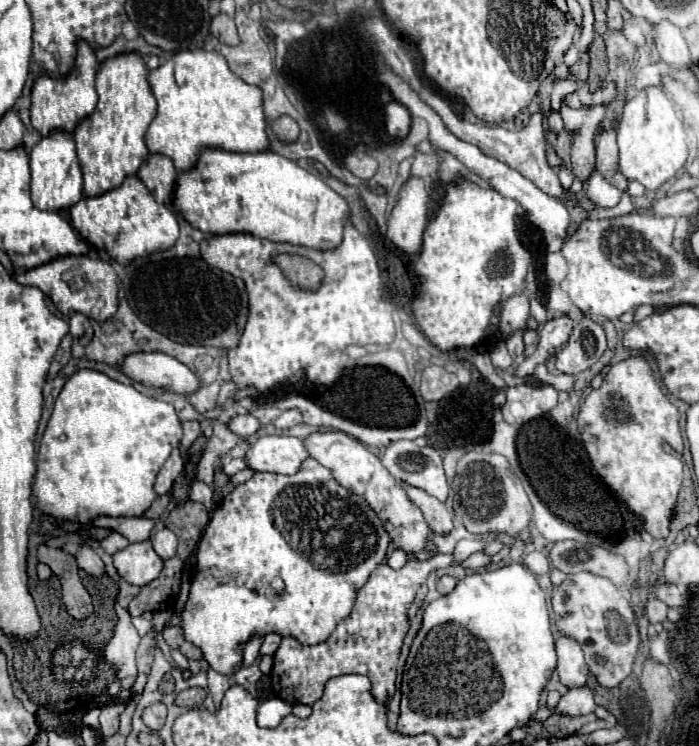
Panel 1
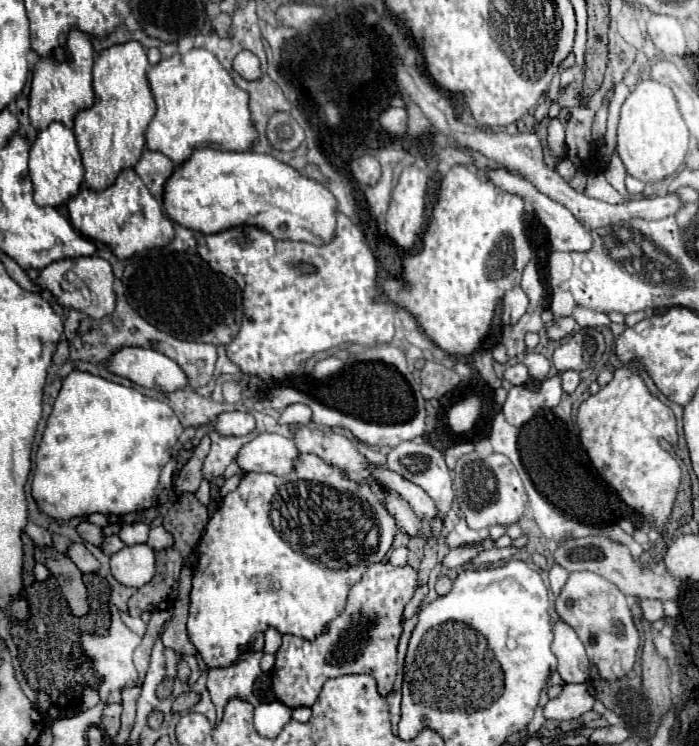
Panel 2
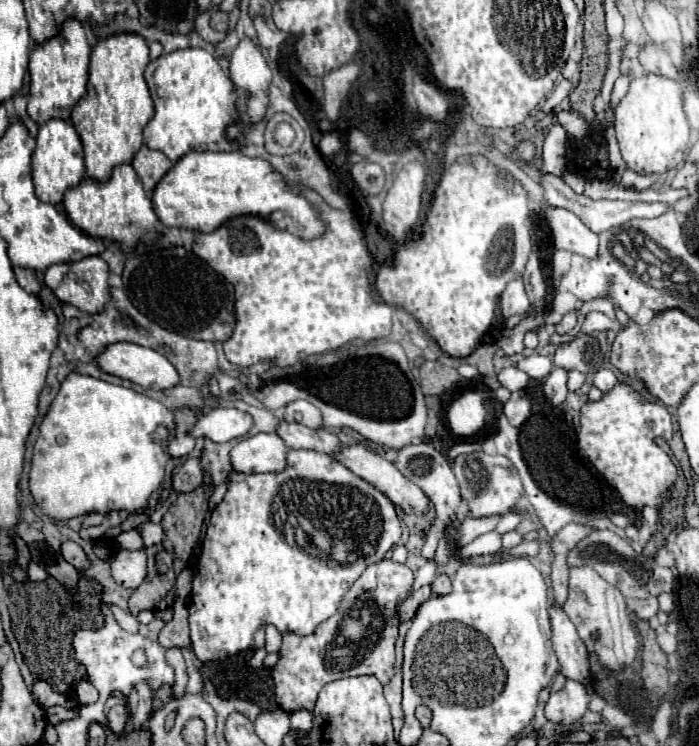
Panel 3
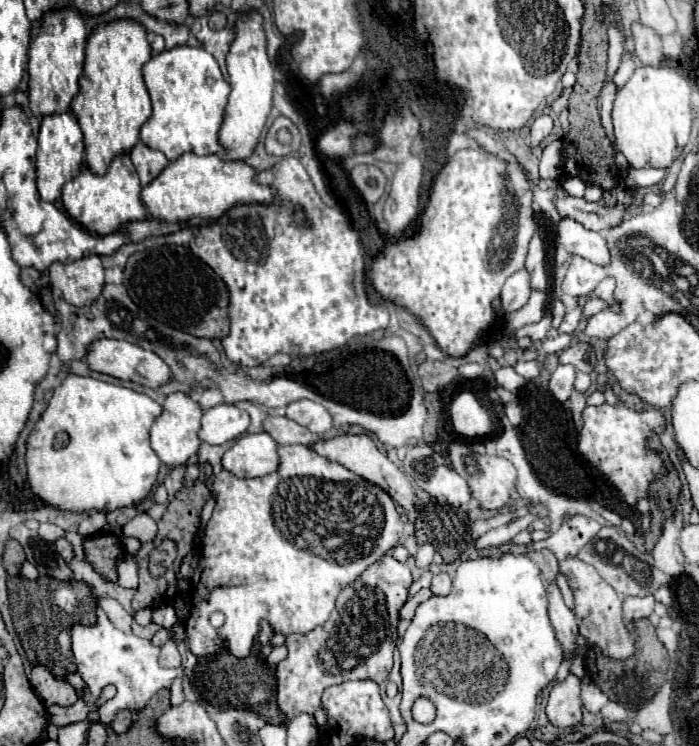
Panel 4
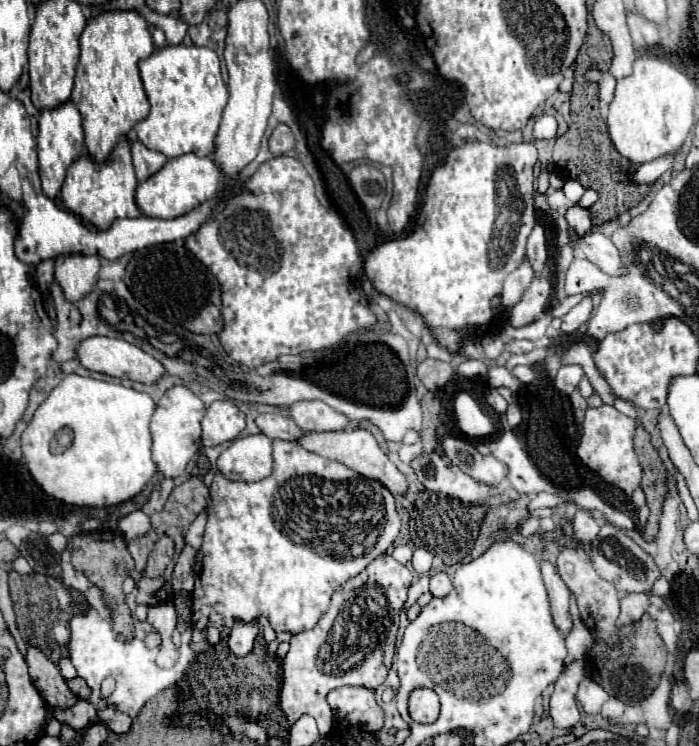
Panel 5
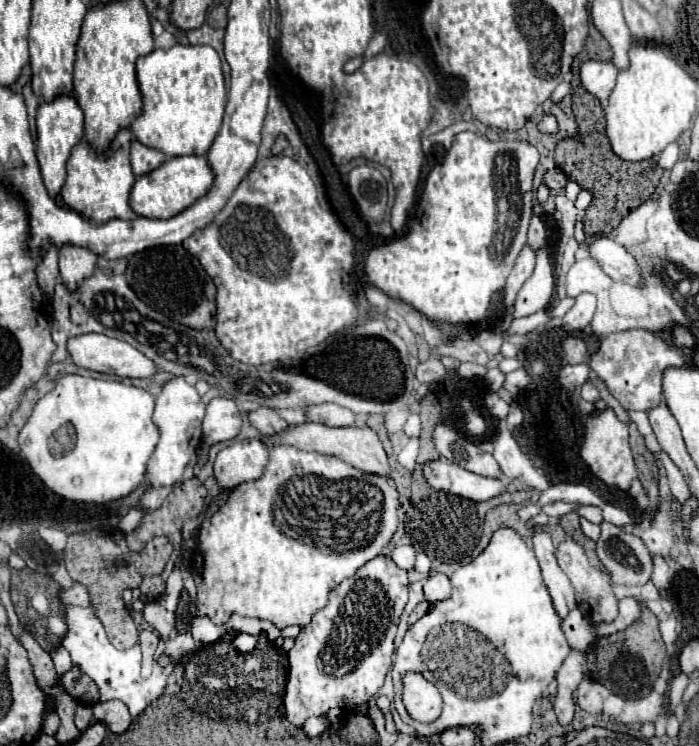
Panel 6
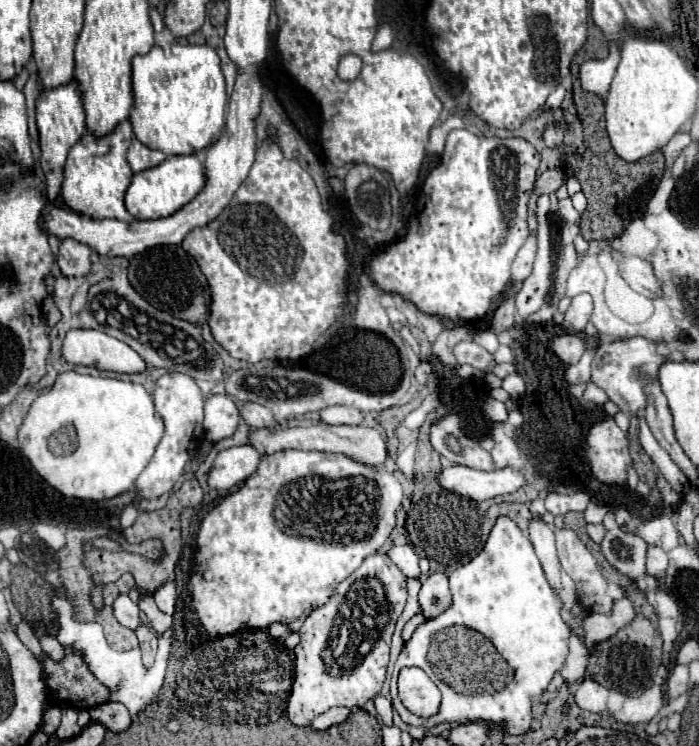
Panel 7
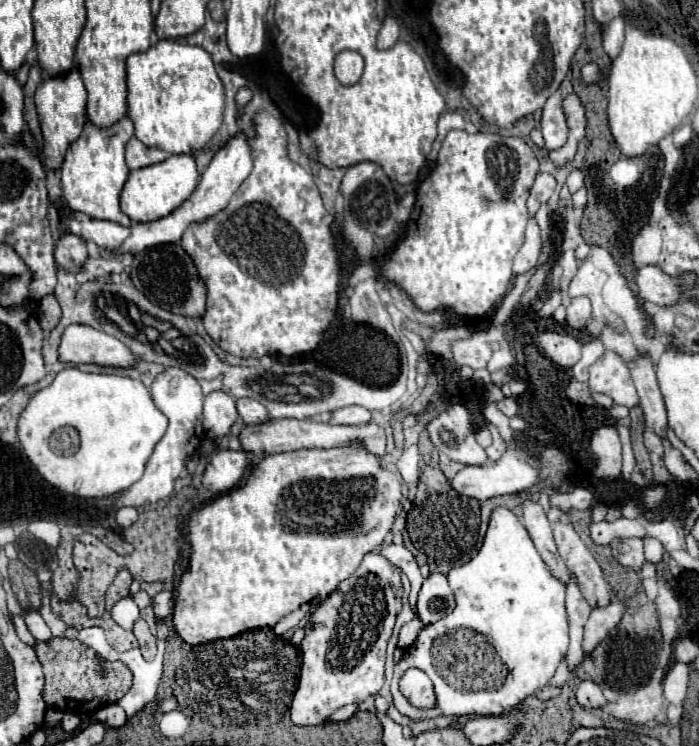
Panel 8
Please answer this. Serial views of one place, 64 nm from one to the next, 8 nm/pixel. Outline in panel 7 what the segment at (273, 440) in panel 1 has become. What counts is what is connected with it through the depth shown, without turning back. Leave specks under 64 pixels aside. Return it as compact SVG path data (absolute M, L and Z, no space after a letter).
M248 444L222 450L216 456L212 470L208 474L208 486L226 492L240 484L242 480L246 480L250 474L254 474L258 462L260 454Z

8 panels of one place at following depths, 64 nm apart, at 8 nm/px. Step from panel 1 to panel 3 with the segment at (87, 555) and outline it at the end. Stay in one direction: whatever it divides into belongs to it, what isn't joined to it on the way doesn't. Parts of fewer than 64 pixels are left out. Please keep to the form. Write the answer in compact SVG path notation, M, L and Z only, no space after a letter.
M70 540L62 542L60 554L64 556L66 562L70 562L70 564L76 566L76 568L86 568L86 566L88 566L88 560L86 560L86 556L84 556L84 550L82 550L78 544L70 542Z

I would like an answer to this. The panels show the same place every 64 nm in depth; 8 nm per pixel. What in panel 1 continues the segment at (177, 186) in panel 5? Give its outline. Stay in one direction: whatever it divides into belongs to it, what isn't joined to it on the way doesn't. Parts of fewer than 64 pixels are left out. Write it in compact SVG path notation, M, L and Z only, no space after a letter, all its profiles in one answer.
M206 148L188 172L178 172L170 208L206 234L250 232L272 242L330 250L342 240L348 204L318 176L272 152L226 152Z

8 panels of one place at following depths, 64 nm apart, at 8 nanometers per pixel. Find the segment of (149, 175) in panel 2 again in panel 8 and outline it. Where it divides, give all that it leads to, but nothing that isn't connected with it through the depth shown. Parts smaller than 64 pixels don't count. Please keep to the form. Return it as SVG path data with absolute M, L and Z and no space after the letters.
M130 138L126 144L126 164L130 170L138 170L150 164L158 164L166 160L168 154L158 150L158 148L148 148L144 146L138 138Z

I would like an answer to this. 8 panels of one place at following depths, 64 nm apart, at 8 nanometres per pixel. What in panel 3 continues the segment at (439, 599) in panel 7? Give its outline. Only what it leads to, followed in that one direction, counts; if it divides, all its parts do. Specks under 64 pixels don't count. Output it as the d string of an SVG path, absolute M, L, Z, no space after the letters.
M438 574L436 580L432 582L432 592L438 594L438 596L444 596L444 594L448 594L450 590L452 590L452 582L450 582L450 578L448 578L446 574Z

